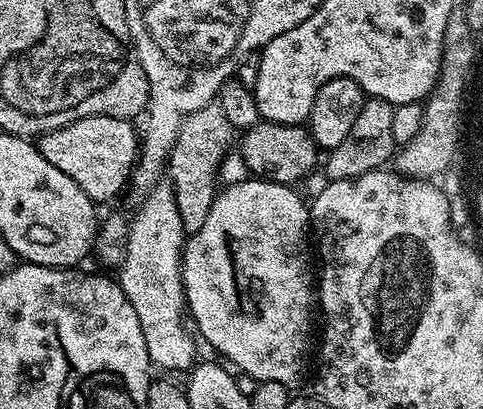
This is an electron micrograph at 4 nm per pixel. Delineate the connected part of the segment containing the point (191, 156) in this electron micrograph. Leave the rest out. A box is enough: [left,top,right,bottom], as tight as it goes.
[168,103,232,234]

